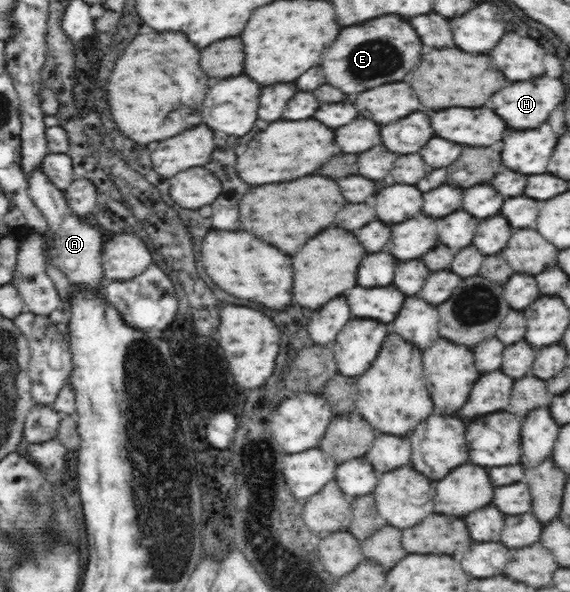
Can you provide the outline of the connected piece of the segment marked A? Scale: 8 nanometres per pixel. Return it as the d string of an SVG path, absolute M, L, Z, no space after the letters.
M40 166L35 168L29 176L29 196L42 215L48 221L48 230L54 235L52 250L54 252L55 265L67 276L71 285L89 290L101 290L106 285L106 278L102 270L101 252L104 238L102 230L96 226L90 226L90 219L80 218L70 210L65 200L64 192L58 189Z

